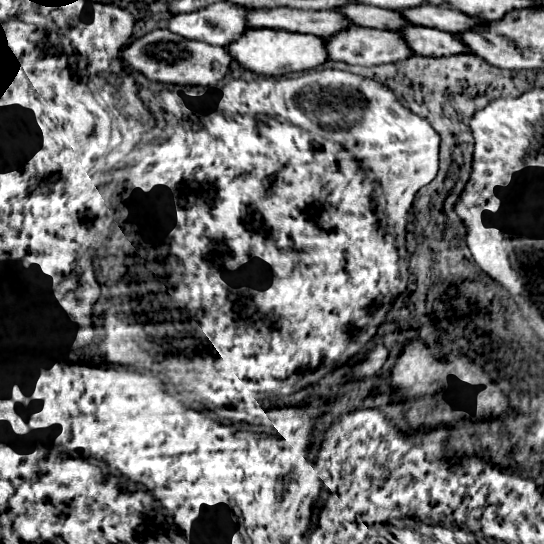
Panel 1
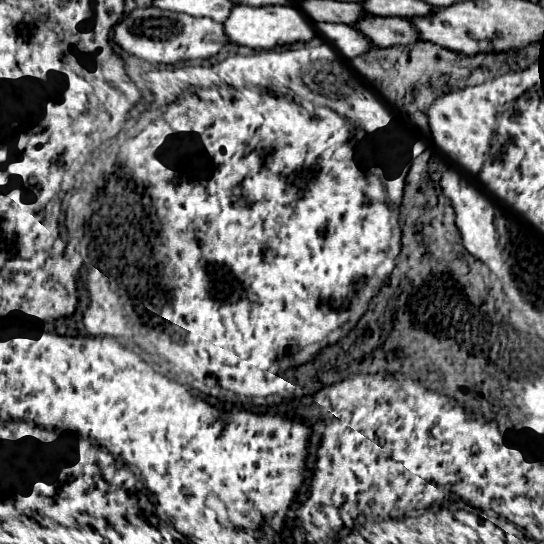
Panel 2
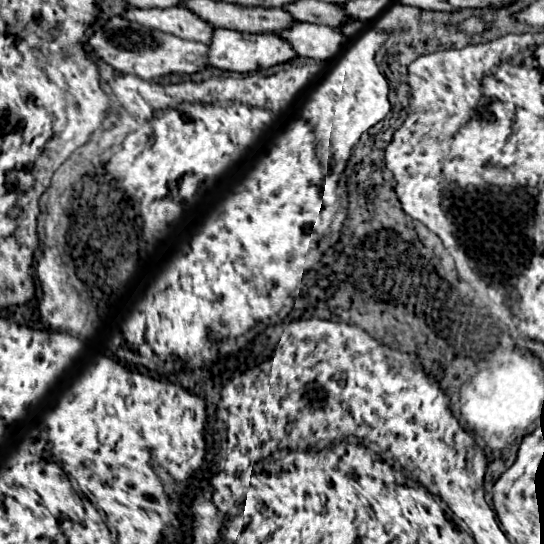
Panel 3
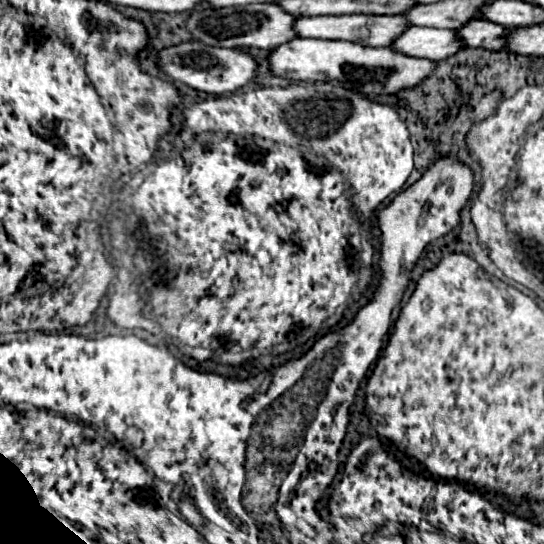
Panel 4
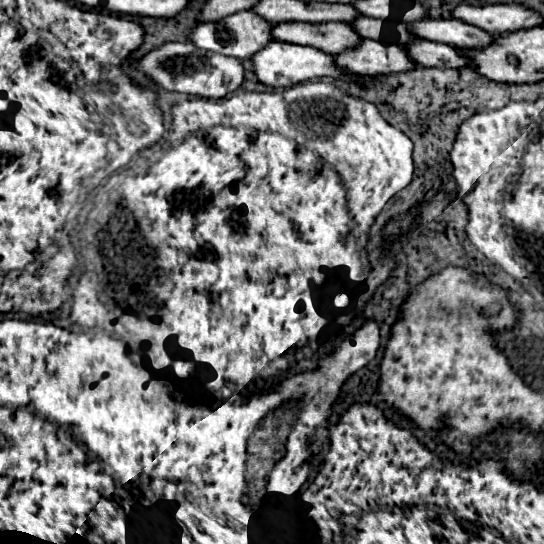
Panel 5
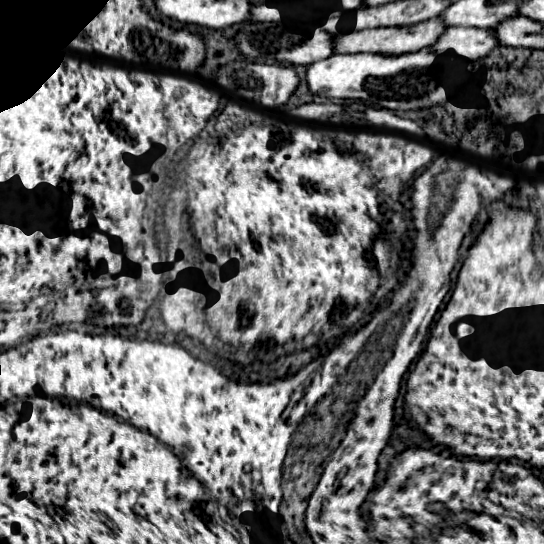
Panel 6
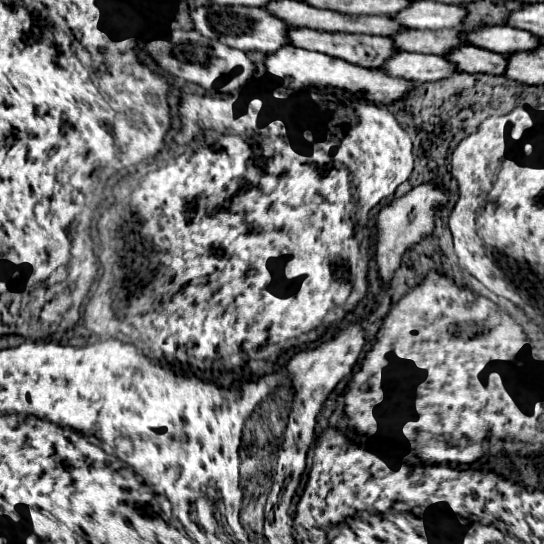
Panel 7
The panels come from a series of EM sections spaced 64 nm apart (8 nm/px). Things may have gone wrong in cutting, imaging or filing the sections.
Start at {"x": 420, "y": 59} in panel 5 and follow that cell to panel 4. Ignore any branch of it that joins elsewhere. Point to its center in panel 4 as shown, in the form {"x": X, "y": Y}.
{"x": 483, "y": 33}

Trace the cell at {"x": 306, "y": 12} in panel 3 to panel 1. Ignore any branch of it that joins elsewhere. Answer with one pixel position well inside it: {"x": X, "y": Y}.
{"x": 360, "y": 14}

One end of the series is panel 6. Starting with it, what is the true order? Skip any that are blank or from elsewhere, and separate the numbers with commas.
6, 4, 7, 5, 1, 2, 3

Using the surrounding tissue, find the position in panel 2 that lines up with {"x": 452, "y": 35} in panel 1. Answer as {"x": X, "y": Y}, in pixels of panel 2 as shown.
{"x": 425, "y": 26}

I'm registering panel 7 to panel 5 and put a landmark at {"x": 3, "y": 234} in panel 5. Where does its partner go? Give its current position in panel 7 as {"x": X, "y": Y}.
{"x": 13, "y": 226}

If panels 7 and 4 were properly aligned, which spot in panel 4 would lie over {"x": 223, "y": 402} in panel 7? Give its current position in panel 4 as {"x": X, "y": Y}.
{"x": 243, "y": 397}

